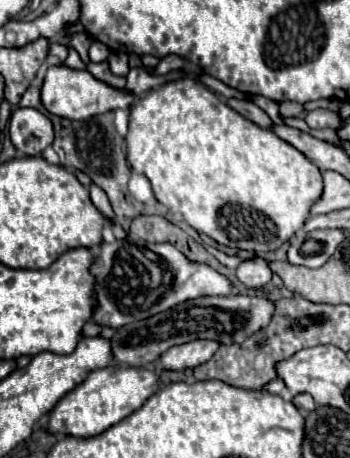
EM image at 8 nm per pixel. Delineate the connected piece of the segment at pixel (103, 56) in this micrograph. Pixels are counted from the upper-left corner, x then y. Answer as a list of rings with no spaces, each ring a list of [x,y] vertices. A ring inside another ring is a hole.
[[[95,40],[88,52],[91,62],[102,62],[107,60],[110,50],[101,42]]]

